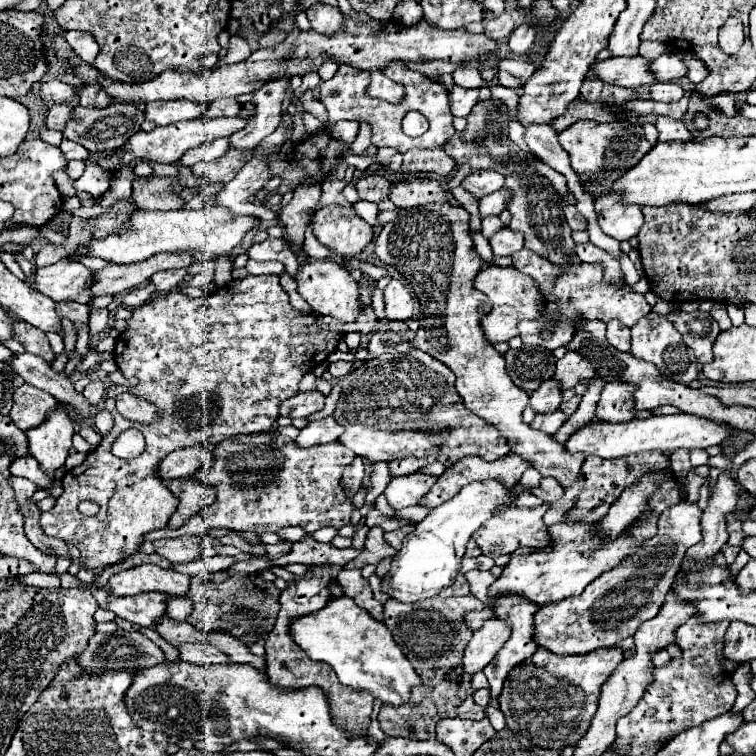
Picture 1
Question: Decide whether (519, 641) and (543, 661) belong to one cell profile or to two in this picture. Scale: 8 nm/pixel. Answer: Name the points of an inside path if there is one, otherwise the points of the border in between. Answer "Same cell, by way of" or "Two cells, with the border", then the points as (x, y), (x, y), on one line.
Two cells, with the border (498, 698), (510, 670), (514, 666), (521, 664), (524, 660), (527, 660), (539, 647)

